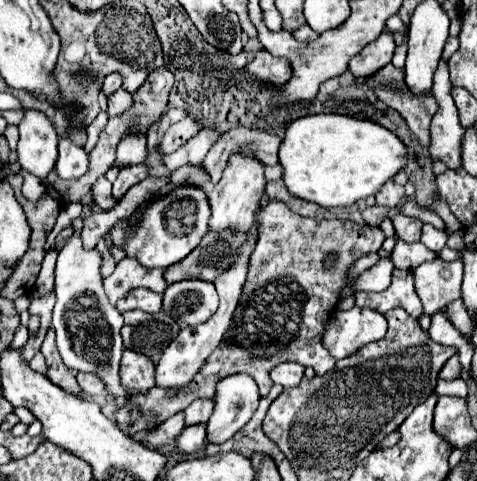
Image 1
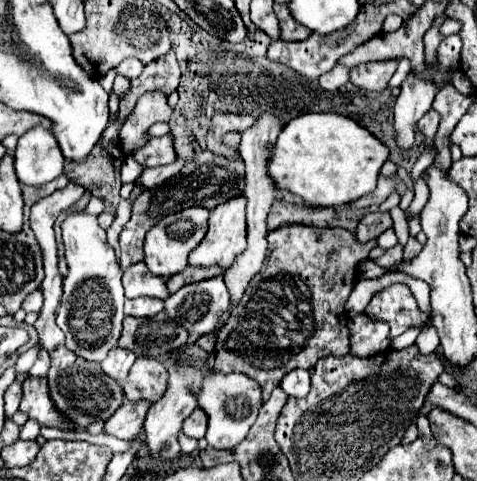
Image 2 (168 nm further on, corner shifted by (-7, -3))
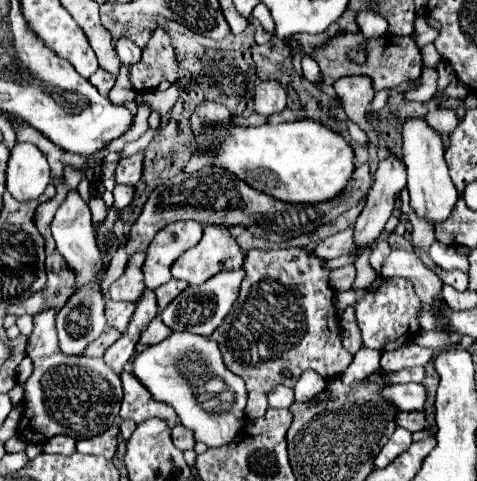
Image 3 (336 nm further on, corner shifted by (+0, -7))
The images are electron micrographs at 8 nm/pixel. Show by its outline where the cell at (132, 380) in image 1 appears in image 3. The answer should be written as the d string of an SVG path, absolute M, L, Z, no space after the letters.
M122 373L120 377L124 385L124 399L122 399L122 409L120 409L122 419L132 419L134 423L142 423L146 419L158 417L166 421L170 429L178 423L178 415L172 411L172 407L156 403L152 395L144 391L142 383L132 373Z

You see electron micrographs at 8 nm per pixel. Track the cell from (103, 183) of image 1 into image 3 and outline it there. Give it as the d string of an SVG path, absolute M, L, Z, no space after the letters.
M358 165L354 169L352 179L348 181L344 193L340 193L338 197L334 197L330 201L314 203L314 205L302 205L302 203L294 205L294 203L284 203L284 201L272 199L260 191L254 191L244 181L240 181L234 175L228 175L226 171L220 171L220 169L208 169L208 171L200 171L194 175L178 173L176 177L168 179L166 183L162 183L160 187L156 187L150 193L150 197L142 209L142 215L132 225L126 247L114 251L112 261L108 263L108 269L106 269L108 279L100 283L100 289L104 291L104 295L108 295L108 287L122 275L128 255L132 255L132 251L138 251L138 249L146 251L146 245L150 243L150 239L160 229L164 229L166 225L170 225L174 221L192 219L192 221L200 221L206 225L224 225L224 227L238 225L238 227L250 231L254 237L262 237L272 243L282 243L282 241L302 235L302 231L312 233L314 229L330 223L334 217L338 217L346 209L354 207L362 197L366 197L370 185L372 185L372 179L370 179L368 165Z

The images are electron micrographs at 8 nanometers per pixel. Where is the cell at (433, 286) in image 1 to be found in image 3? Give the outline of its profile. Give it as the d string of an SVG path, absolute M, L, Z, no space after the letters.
M362 347L356 355L354 361L350 363L348 371L344 371L342 375L338 375L338 379L344 385L350 385L354 381L362 381L364 377L372 375L374 371L380 369L380 353L378 351L368 351L366 347Z

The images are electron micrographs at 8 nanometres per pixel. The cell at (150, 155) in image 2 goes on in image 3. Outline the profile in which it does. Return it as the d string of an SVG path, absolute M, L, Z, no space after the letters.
M136 153L132 157L120 159L116 173L114 173L114 181L116 185L136 185L140 181L140 163L142 163L142 153Z

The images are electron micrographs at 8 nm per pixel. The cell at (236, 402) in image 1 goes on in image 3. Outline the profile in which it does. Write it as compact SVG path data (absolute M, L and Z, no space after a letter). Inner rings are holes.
M172 331L164 341L146 347L134 357L132 375L150 391L152 399L174 407L180 423L194 431L196 441L202 441L208 447L220 447L240 435L246 421L246 387L238 375L226 369L216 341L202 335L192 335L188 331ZM188 367L192 369L190 375L186 371ZM210 377L218 377L222 383L214 383L214 389L206 389Z

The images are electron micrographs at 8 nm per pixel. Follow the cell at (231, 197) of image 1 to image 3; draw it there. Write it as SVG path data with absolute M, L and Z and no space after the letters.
M204 227L200 243L172 263L172 277L186 281L188 285L202 285L220 271L240 269L244 255L238 249L238 243L224 229L226 227Z

